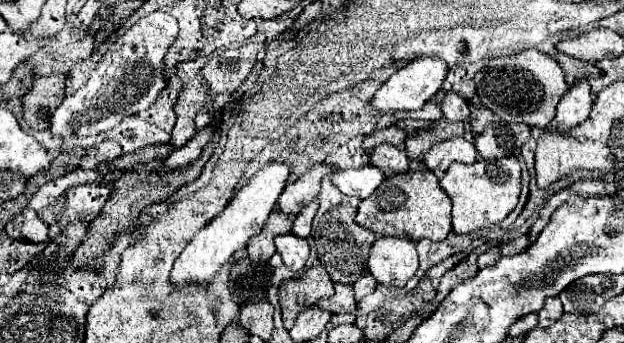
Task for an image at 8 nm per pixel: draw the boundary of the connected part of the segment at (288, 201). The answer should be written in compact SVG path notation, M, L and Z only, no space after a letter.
M332 164L312 166L302 178L298 178L296 182L292 182L284 188L284 194L280 194L278 208L288 216L296 216L308 202L318 198L322 178L332 174L334 170L336 170L336 166L332 166Z

